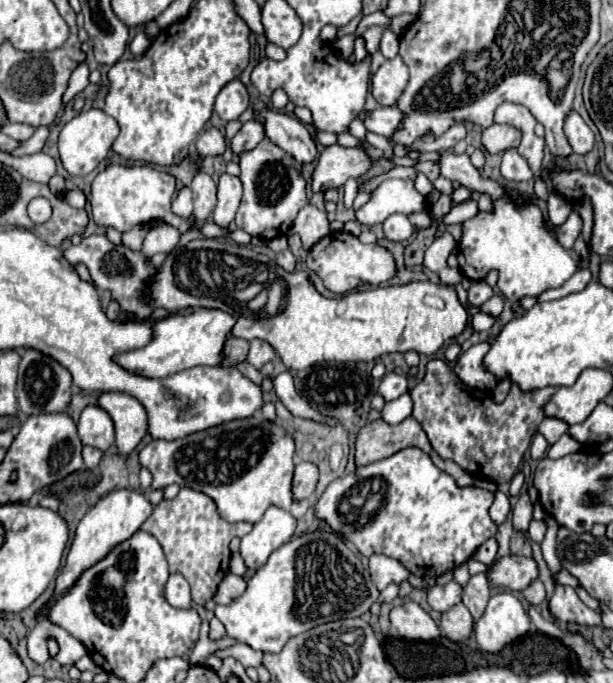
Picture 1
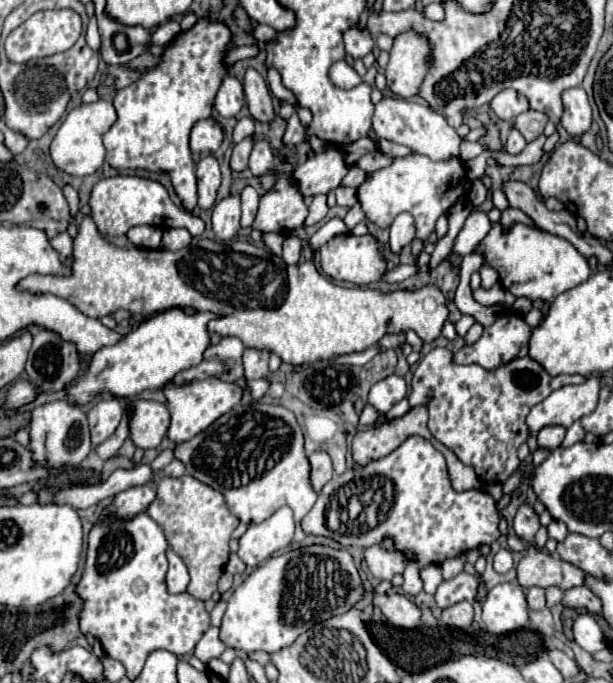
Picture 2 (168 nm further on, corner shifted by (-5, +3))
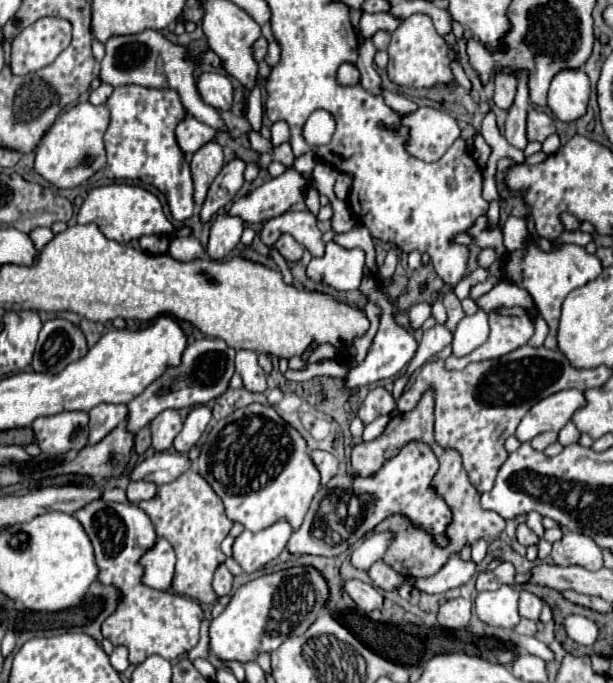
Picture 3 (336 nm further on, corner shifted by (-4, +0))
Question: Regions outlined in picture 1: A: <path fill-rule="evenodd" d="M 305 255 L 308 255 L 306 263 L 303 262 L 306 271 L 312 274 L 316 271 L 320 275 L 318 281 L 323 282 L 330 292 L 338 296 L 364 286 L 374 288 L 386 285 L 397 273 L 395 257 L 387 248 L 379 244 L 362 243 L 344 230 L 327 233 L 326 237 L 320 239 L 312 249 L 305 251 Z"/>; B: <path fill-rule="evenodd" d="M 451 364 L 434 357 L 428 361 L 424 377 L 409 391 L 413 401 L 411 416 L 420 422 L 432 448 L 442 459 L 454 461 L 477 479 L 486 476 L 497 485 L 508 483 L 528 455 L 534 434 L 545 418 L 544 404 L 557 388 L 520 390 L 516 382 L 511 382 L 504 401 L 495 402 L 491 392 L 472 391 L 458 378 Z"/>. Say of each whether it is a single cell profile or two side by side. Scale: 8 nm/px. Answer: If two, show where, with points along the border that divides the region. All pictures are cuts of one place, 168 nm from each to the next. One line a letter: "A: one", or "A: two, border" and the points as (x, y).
A: one
B: one

